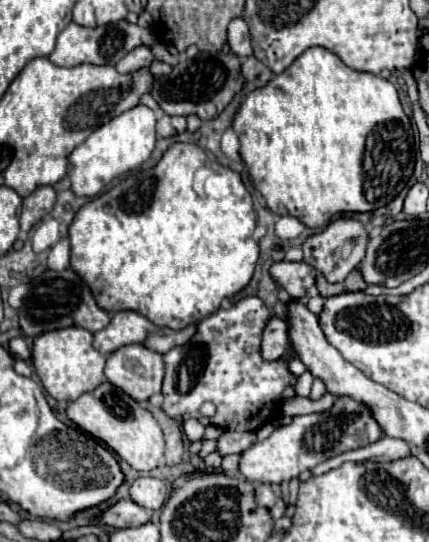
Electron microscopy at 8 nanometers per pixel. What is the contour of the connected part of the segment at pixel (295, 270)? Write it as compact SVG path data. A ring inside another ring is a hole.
M278 261L270 267L270 275L292 299L302 299L306 297L306 291L314 285L316 269L304 261Z

